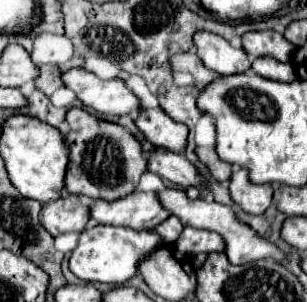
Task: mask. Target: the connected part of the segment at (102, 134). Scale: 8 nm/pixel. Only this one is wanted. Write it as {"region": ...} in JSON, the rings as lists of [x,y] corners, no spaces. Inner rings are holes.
{"region":[[[71,108],[67,112],[67,124],[71,126],[71,132],[65,142],[71,150],[71,160],[67,166],[65,188],[71,194],[107,202],[129,196],[137,188],[141,174],[147,170],[147,158],[135,136],[123,126],[99,120],[81,108]]]}

